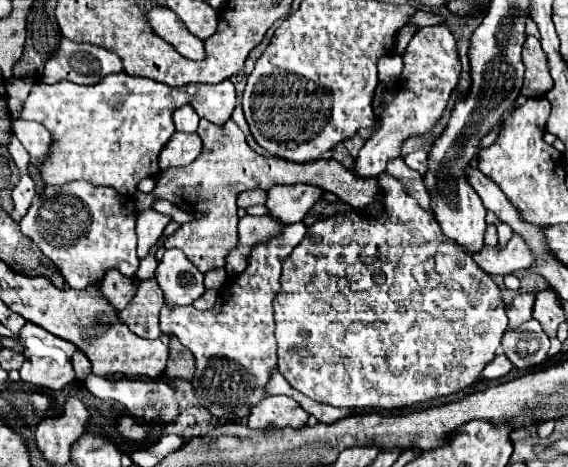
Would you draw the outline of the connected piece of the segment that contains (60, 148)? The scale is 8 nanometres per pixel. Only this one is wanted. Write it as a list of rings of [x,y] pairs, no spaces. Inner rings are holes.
[[[124,71],[104,77],[100,83],[82,87],[70,81],[60,81],[54,85],[36,83],[24,103],[22,117],[42,123],[50,135],[52,145],[48,151],[48,157],[40,167],[40,175],[46,185],[64,185],[72,181],[88,181],[92,185],[112,187],[122,195],[134,195],[136,187],[142,179],[154,177],[160,173],[158,167],[158,155],[172,137],[174,123],[172,123],[172,111],[190,105],[192,109],[208,119],[214,125],[224,125],[234,111],[234,83],[230,79],[216,84],[191,83],[182,87],[170,87],[166,83],[158,83],[146,77],[128,77]]]

